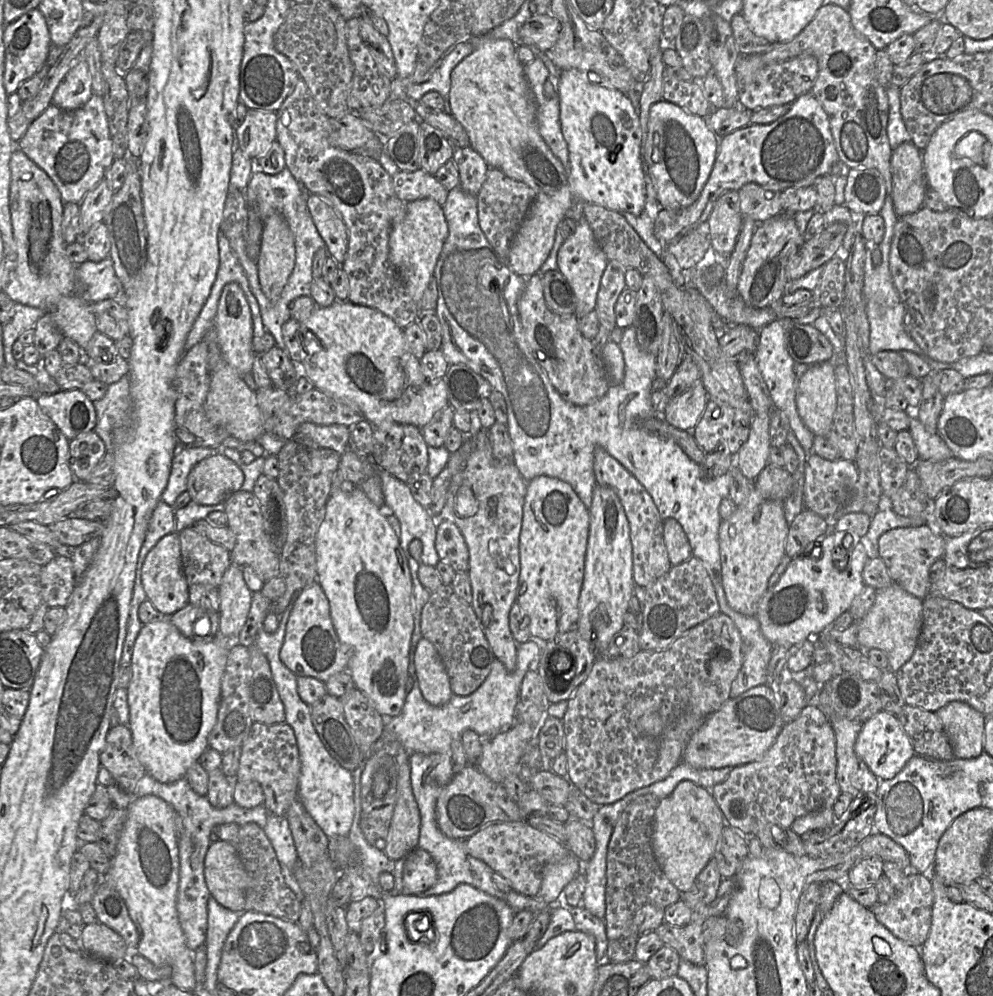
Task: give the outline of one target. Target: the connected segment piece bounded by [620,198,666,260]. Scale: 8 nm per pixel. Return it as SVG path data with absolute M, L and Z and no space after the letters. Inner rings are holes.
M646 198L645 209L640 215L636 216L628 212L620 214L633 227L648 248L662 260L666 246L654 235L654 221L657 212L659 212L659 207L657 200L648 200Z

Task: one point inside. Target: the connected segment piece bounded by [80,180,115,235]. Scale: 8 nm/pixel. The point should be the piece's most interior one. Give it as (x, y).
(93, 206)

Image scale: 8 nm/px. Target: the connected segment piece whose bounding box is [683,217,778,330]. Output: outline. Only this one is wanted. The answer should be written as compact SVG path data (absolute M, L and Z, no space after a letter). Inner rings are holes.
M743 217L742 227L736 241L735 248L727 260L719 260L714 252L712 245L705 253L704 257L688 270L683 270L683 275L688 277L688 282L696 288L700 294L708 301L713 310L729 325L747 325L755 330L760 330L770 322L778 319L772 308L753 308L747 306L738 294L737 285L741 274L743 262L751 243L753 234L757 228L755 220L749 217ZM716 262L726 262L726 272L724 280L717 286L708 286L704 282L705 270Z

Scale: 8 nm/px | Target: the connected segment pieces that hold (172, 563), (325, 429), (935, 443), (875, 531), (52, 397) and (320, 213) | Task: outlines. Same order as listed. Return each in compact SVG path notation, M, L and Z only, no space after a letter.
M178 532L164 536L149 551L144 560L141 579L147 600L163 617L170 617L189 603L188 583L182 567Z
M303 423L291 439L309 447L322 447L342 455L350 446L350 428L342 424L317 425Z
M908 405L904 410L910 417L909 432L914 440L920 460L939 461L954 457L938 432L928 431L917 417L918 407Z
M930 507L925 516L904 517L898 515L893 509L879 510L873 516L868 532L861 537L865 544L869 558L880 557L878 554L878 541L885 532L899 527L918 527L930 523Z
M79 389L36 395L42 412L70 441L82 433L93 431L96 411L93 402Z
M316 194L307 195L307 205L329 255L341 264L348 250L348 233L342 218L327 201Z

